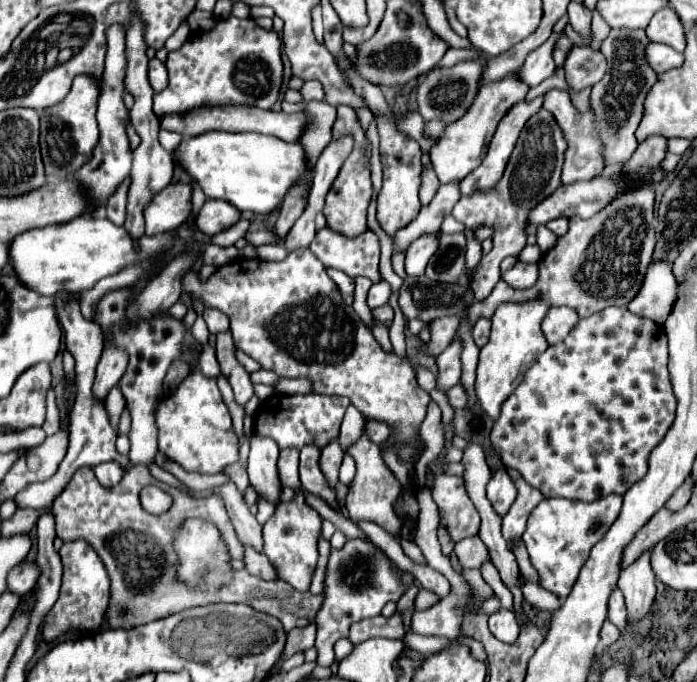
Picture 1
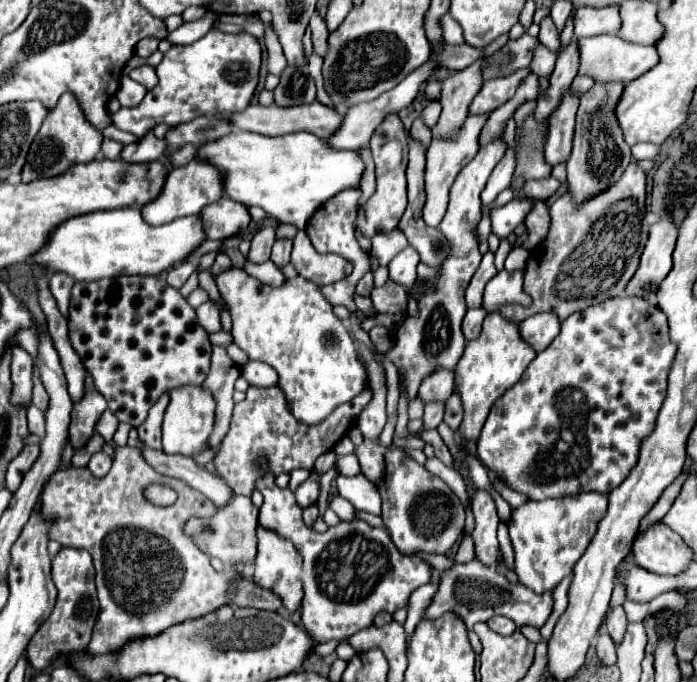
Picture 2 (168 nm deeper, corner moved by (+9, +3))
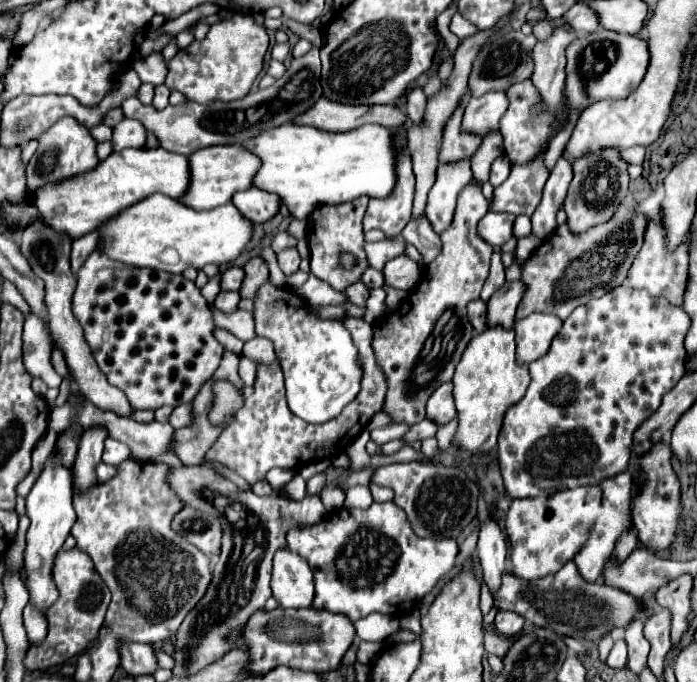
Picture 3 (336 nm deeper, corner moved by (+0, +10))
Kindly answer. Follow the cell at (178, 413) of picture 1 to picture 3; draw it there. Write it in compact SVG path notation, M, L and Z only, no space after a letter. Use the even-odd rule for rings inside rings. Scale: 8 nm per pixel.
M182 404L182 406L176 406L172 410L172 416L170 416L170 426L174 430L178 428L186 428L186 426L192 426L194 424L194 412L192 412L192 406L190 404Z

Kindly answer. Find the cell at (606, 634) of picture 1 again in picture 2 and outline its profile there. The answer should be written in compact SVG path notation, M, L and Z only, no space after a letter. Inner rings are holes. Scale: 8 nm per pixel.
M601 631L597 637L597 657L603 665L615 665L615 643L607 631Z

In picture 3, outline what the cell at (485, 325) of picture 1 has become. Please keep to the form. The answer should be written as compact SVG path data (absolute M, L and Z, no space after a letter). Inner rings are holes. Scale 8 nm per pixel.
M474 300L468 304L468 320L474 328L474 334L480 334L488 328L488 320L486 320L486 302L482 300Z

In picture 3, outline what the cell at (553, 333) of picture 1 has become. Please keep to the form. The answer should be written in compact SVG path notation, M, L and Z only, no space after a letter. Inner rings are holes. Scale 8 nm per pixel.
M534 312L524 320L516 320L516 356L520 364L530 364L544 356L560 332L562 320L554 314Z

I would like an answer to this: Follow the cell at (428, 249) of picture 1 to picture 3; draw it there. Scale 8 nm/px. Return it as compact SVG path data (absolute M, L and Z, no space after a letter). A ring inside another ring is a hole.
M402 254L398 258L392 258L386 266L384 266L384 278L386 284L400 288L400 290L412 290L418 280L420 280L420 266L418 262L414 262L410 256Z

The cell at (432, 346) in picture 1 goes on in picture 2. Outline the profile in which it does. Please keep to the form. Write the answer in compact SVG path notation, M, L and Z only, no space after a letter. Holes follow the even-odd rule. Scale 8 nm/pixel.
M497 139L487 147L481 147L475 159L459 173L457 181L451 187L449 195L449 207L445 213L445 219L439 223L439 231L445 235L445 239L451 245L451 251L437 267L437 275L431 279L417 279L417 287L423 291L417 307L419 315L411 317L407 315L395 329L393 329L393 347L385 353L385 357L397 367L399 371L399 385L405 387L407 399L417 397L417 389L421 385L421 379L425 375L431 375L435 369L455 369L457 361L461 359L465 351L465 337L461 333L461 319L467 311L465 305L465 287L473 273L477 271L481 263L479 253L479 241L477 241L477 223L481 221L481 191L485 189L485 183L493 171L493 167L499 163L499 159L505 155L507 145Z

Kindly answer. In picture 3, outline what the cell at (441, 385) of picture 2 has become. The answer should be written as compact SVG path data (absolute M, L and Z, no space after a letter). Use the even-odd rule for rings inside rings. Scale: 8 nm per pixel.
M444 382L432 392L432 396L428 400L428 416L434 418L440 426L448 424L456 416L452 390L454 390L454 384L452 382Z

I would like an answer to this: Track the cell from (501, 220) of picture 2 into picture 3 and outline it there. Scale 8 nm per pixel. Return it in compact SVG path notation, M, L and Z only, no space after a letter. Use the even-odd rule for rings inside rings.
M488 212L480 224L478 234L492 246L502 246L512 236L512 224L516 216L506 212Z

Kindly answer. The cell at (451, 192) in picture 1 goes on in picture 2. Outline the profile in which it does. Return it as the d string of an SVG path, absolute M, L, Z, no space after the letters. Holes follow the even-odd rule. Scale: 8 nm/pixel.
M399 229L391 231L391 233L383 233L383 235L375 235L371 239L373 249L371 255L379 259L379 265L385 267L397 253L401 253L407 247L407 239L403 237L403 233Z

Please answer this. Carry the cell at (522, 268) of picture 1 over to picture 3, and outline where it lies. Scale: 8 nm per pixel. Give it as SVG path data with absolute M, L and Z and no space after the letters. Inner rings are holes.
M522 280L516 282L504 282L504 286L488 300L488 320L490 326L502 324L504 328L514 326L514 312L518 302L522 300L526 288Z

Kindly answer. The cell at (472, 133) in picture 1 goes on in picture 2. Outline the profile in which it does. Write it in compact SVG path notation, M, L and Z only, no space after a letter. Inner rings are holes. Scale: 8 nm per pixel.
M471 115L465 119L457 139L453 141L439 141L433 139L429 149L427 149L427 169L425 169L425 187L427 187L427 203L423 207L423 221L429 227L437 227L447 211L447 201L449 201L449 189L459 175L459 171L477 155L479 151L479 133L487 121L487 115Z

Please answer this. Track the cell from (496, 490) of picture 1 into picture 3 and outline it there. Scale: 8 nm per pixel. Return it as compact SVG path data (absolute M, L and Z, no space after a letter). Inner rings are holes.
M490 516L480 526L476 552L480 556L480 564L482 564L482 570L484 570L484 580L490 588L490 592L494 592L494 588L498 588L498 580L500 580L504 568L506 568L506 554L508 554L506 536L500 530L494 516Z

